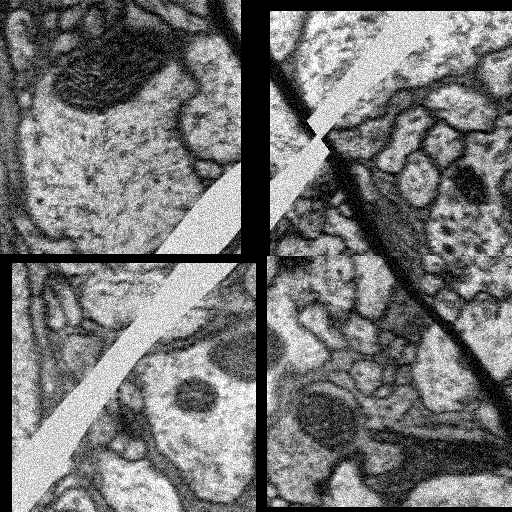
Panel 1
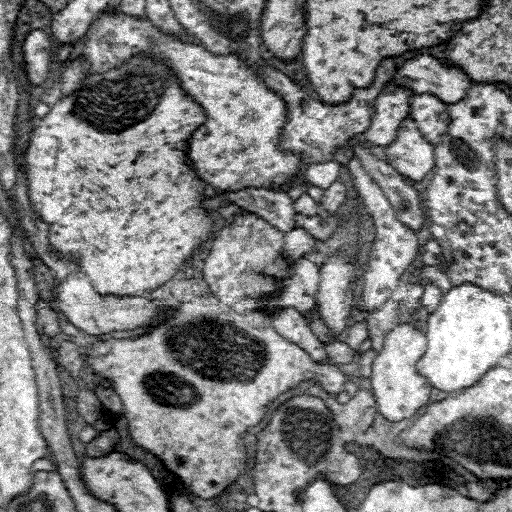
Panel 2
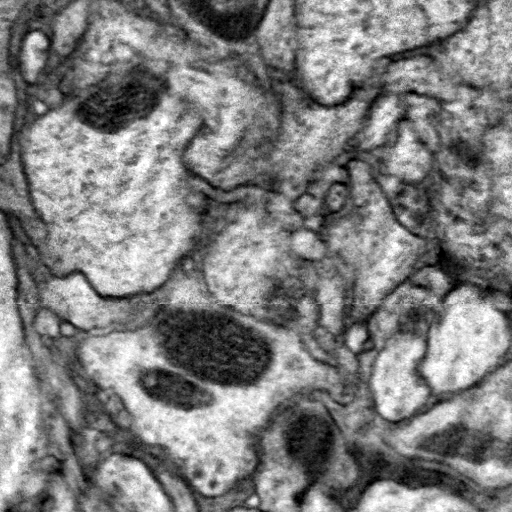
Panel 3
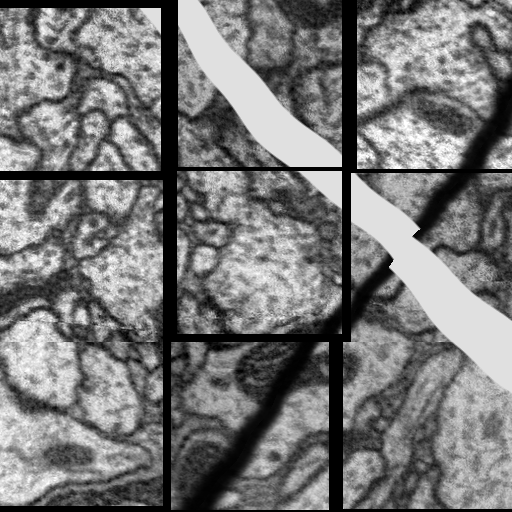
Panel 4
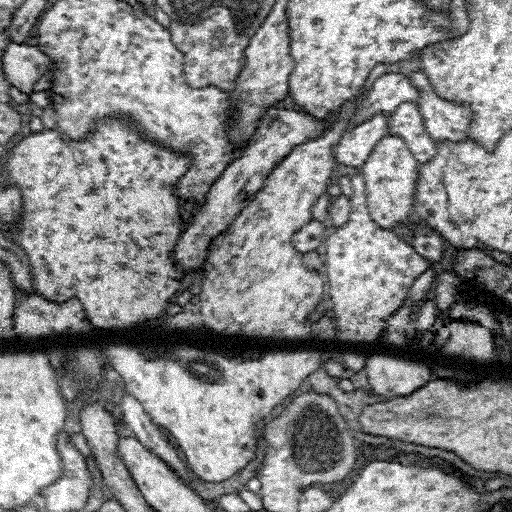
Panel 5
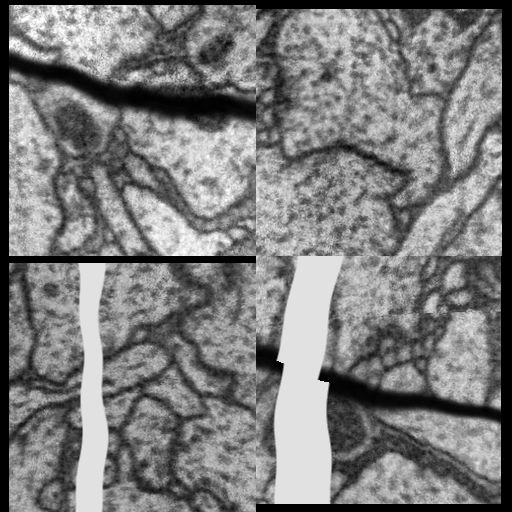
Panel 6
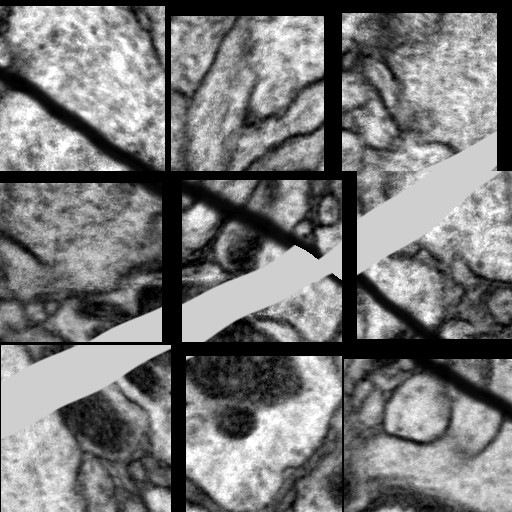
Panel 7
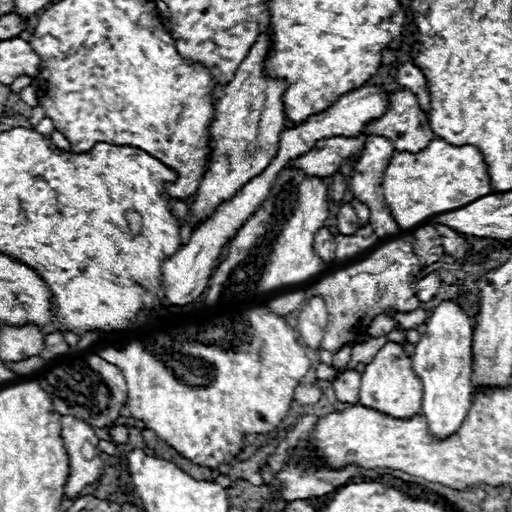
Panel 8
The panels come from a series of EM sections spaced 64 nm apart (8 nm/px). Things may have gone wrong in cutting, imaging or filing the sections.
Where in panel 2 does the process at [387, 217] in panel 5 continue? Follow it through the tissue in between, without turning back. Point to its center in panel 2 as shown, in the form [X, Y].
[413, 158]

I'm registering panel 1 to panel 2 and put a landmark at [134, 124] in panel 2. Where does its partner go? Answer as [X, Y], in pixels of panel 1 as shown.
[118, 104]

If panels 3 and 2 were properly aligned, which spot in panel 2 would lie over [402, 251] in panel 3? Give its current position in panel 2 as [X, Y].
[402, 251]

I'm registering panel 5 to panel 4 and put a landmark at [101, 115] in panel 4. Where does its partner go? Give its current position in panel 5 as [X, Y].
[403, 105]

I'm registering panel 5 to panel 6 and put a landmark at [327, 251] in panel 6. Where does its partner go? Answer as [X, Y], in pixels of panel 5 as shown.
[108, 244]

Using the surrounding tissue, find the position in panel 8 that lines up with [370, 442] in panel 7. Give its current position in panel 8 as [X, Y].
[348, 415]

